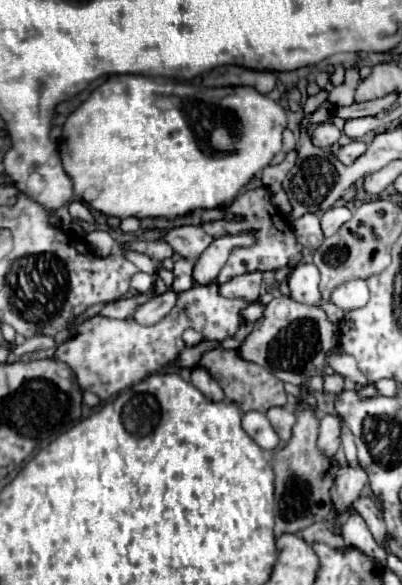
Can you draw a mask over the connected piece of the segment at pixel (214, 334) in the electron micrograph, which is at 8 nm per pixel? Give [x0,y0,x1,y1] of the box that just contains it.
[53,286,251,400]

